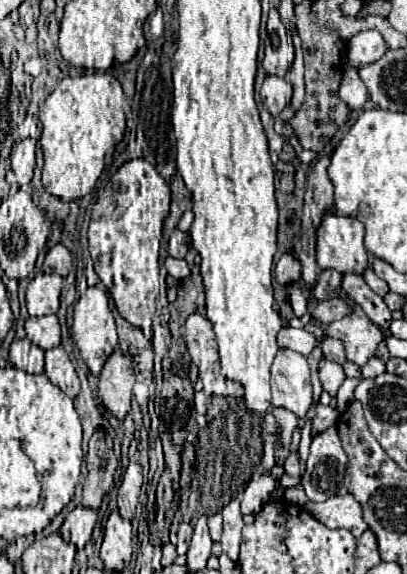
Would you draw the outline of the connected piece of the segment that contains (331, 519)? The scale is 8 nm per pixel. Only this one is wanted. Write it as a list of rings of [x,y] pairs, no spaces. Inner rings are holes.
[[[351,494],[333,496],[323,504],[307,502],[305,508],[327,528],[347,528],[355,538],[359,538],[367,530],[367,524],[361,516],[361,506]]]

